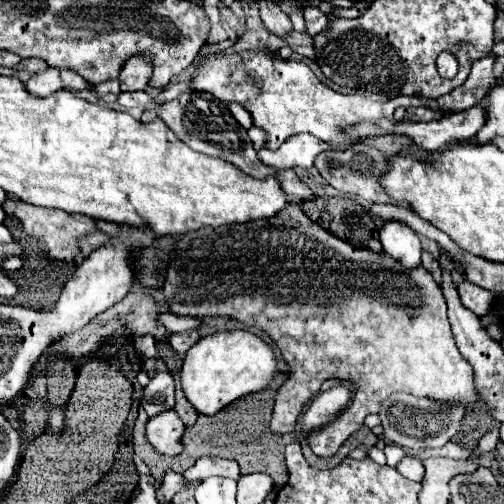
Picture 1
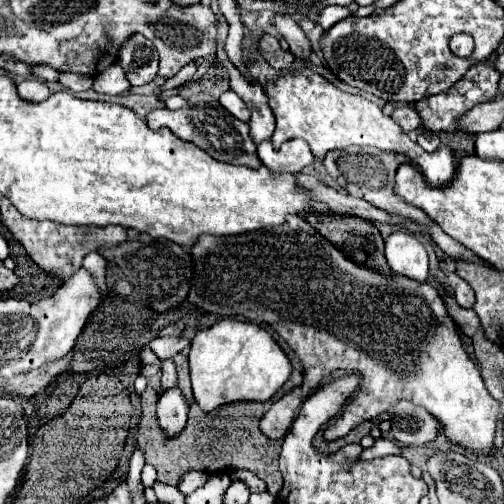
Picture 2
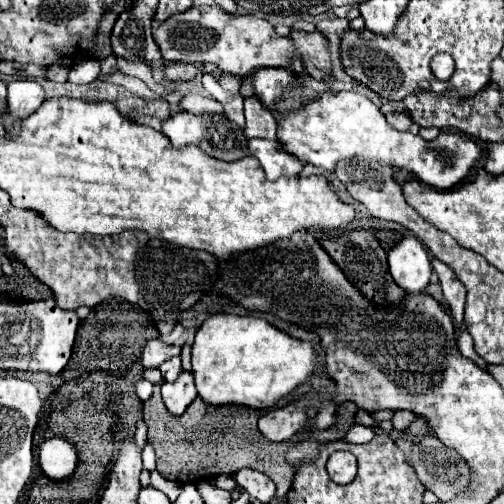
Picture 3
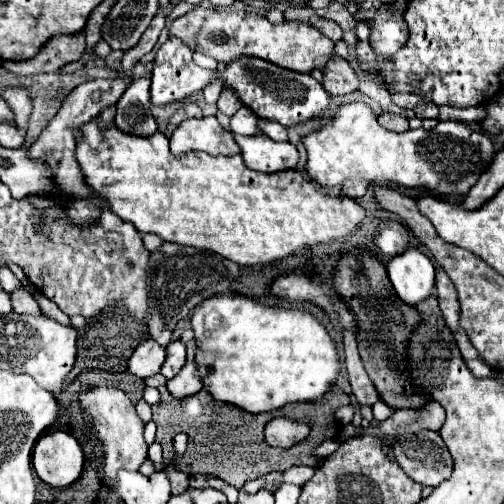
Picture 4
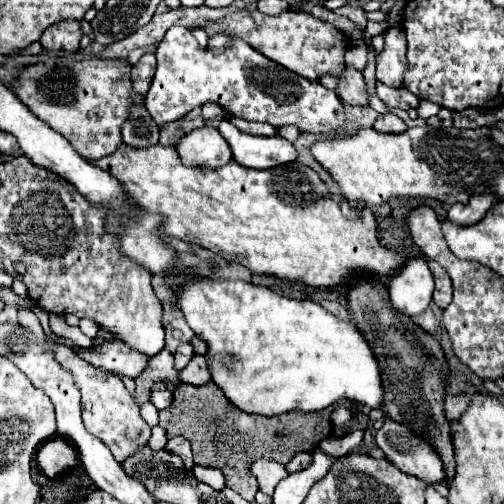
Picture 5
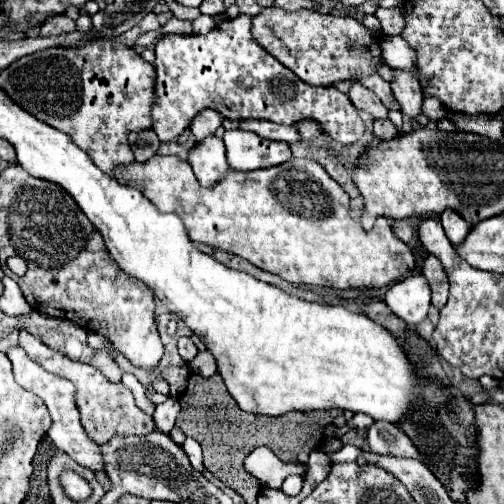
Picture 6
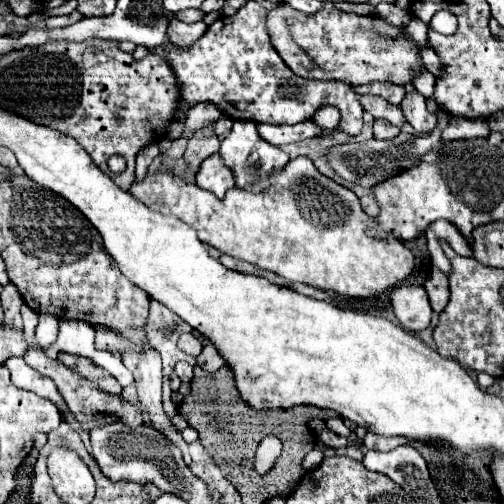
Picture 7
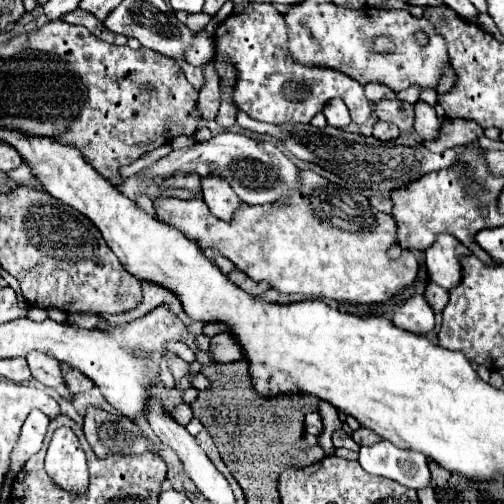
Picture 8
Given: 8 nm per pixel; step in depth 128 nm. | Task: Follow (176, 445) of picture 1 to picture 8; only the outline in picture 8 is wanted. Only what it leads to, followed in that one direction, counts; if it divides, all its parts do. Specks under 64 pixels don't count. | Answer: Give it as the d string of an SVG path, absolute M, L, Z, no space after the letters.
M220 332L212 338L210 354L216 362L236 362L244 358L244 350L232 332Z

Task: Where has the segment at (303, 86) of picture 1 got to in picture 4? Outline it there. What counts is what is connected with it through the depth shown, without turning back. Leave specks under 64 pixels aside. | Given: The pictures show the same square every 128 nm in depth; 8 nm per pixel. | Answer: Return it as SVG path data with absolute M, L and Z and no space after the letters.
M354 102L344 104L338 108L332 124L324 126L322 130L308 134L302 138L306 150L308 150L308 174L312 180L316 180L322 188L340 188L346 180L360 178L368 186L388 186L398 184L404 188L420 188L436 196L446 194L468 194L468 190L478 182L482 172L486 172L496 156L492 140L478 130L472 130L470 126L462 122L440 122L434 130L406 130L402 134L390 132L382 128L376 120L376 116L370 112L368 104Z

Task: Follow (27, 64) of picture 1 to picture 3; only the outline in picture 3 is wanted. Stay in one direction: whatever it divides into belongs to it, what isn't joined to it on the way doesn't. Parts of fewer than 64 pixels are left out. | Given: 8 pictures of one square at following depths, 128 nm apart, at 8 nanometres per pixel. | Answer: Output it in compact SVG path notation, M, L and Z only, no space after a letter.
M50 66L46 78L48 80L54 80L54 82L66 82L68 80L68 72L70 70L66 66Z

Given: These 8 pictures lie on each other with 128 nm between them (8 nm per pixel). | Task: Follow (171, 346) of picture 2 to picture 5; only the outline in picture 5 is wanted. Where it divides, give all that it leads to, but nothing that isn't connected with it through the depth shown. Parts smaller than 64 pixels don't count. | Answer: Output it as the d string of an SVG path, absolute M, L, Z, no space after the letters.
M112 338L104 340L96 348L76 348L74 352L90 364L128 378L136 378L148 362L146 356L140 356L140 352L132 352L132 348L128 348L124 342Z

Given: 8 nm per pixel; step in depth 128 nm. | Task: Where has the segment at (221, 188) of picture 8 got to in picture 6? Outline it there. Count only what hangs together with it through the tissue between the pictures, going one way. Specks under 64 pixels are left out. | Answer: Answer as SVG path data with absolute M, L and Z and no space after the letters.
M218 136L204 138L200 144L196 144L192 148L188 164L192 166L196 178L202 186L218 184L228 172L224 142Z

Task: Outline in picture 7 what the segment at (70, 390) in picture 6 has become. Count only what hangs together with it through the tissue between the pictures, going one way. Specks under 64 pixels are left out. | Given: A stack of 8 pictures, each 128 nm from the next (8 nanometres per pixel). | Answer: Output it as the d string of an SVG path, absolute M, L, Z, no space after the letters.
M10 358L8 362L4 362L4 366L10 370L14 386L38 392L40 396L56 402L58 406L64 406L64 400L58 394L56 386L46 376L42 376L40 372L36 372L34 368L30 368L22 358Z

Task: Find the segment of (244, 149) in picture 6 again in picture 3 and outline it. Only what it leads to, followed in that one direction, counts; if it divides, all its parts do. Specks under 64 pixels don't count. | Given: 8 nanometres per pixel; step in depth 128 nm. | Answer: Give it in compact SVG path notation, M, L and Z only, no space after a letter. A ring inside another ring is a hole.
M188 94L184 96L182 100L182 106L184 110L192 112L192 114L224 114L224 108L218 100L212 100L212 98L204 98L204 96L198 96L198 94ZM252 138L248 140L248 150L254 158L258 158L268 180L278 180L282 176L298 176L304 164L296 160L296 156L284 152L276 140Z

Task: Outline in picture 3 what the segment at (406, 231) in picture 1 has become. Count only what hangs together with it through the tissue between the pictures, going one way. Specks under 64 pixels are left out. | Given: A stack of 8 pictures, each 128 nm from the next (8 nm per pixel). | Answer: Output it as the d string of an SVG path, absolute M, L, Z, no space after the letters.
M414 236L402 238L388 250L388 268L394 282L406 294L420 294L428 286L432 276L428 252Z

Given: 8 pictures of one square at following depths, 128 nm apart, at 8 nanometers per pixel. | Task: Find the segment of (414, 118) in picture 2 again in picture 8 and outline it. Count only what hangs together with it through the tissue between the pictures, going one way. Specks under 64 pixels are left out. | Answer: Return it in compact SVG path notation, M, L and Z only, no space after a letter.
M376 122L374 124L374 138L378 140L394 140L396 136L400 134L400 130L394 126L394 124L388 124L388 122Z

